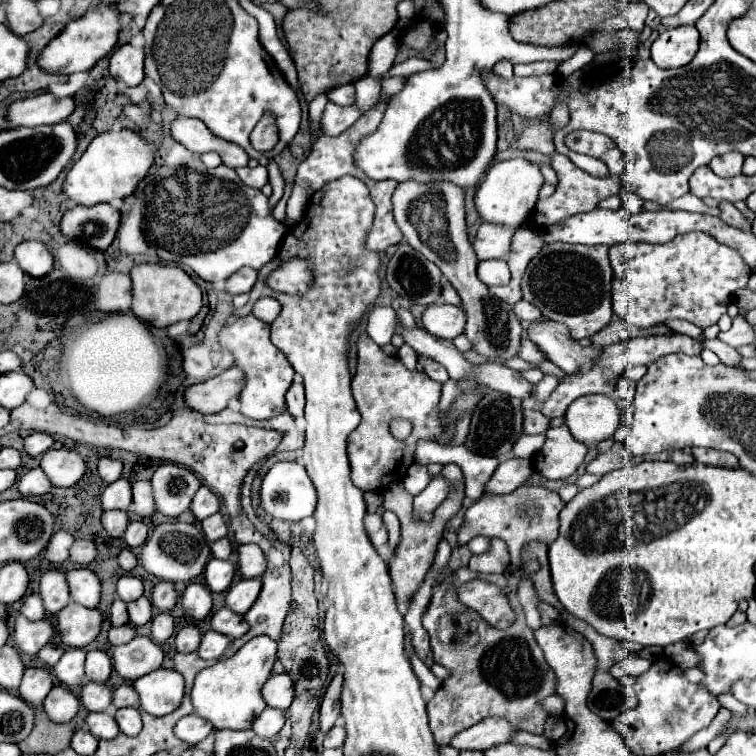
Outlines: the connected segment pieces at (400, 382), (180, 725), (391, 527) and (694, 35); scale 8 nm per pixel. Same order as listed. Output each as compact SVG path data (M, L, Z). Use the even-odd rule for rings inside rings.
M367 333L359 335L357 353L359 365L351 389L361 413L361 423L349 435L347 455L353 483L361 491L377 491L405 477L407 467L413 463L413 447L417 445L417 439L439 439L445 433L445 423L437 411L441 383L431 381L423 371L409 371L397 357L385 355ZM393 419L411 421L413 431L405 441L391 435L389 425Z
M195 713L179 719L177 725L175 725L175 737L181 739L181 741L185 741L185 743L189 743L189 745L197 745L211 731L213 731L213 725L211 723L205 723L205 719L201 719Z
M383 511L383 523L385 523L385 529L387 529L387 533L389 533L389 545L391 545L391 547L397 547L399 537L401 537L397 515L391 513L391 511Z
M695 25L665 29L651 45L651 57L659 67L683 67L691 63L699 49L699 31Z

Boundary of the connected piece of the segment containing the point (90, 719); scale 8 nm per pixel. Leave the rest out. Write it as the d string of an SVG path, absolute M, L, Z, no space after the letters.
M89 713L85 721L87 721L87 729L97 739L115 739L119 735L119 725L109 713Z

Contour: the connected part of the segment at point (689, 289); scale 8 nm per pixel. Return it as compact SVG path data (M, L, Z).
M703 231L677 235L663 245L647 245L635 241L617 243L609 247L609 261L613 267L613 311L627 323L643 329L665 323L667 319L687 319L701 329L715 325L733 303L735 291L747 287L749 275L753 273L753 269L743 263L741 255L735 249L717 243L711 235L705 235Z

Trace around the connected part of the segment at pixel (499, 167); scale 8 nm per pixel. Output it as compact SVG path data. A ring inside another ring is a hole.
M523 157L499 161L491 167L485 181L479 185L479 191L475 197L477 211L483 217L483 221L487 221L487 223L493 221L493 223L511 225L511 227L521 225L529 217L529 213L533 213L535 203L537 203L537 195L539 195L539 189L543 183L545 181L543 181L539 165L529 163Z

